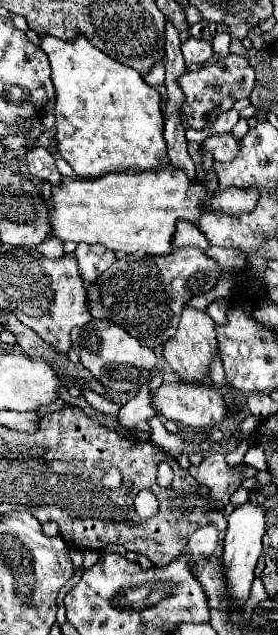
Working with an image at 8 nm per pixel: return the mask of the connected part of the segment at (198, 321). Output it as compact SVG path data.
M185 304L183 306L181 320L179 320L179 328L177 328L175 336L171 336L165 342L165 348L163 348L163 356L165 356L167 364L185 382L201 382L201 380L207 378L209 364L211 364L215 352L217 352L217 340L215 340L215 324L213 324L213 318L207 312L195 310L193 306Z

